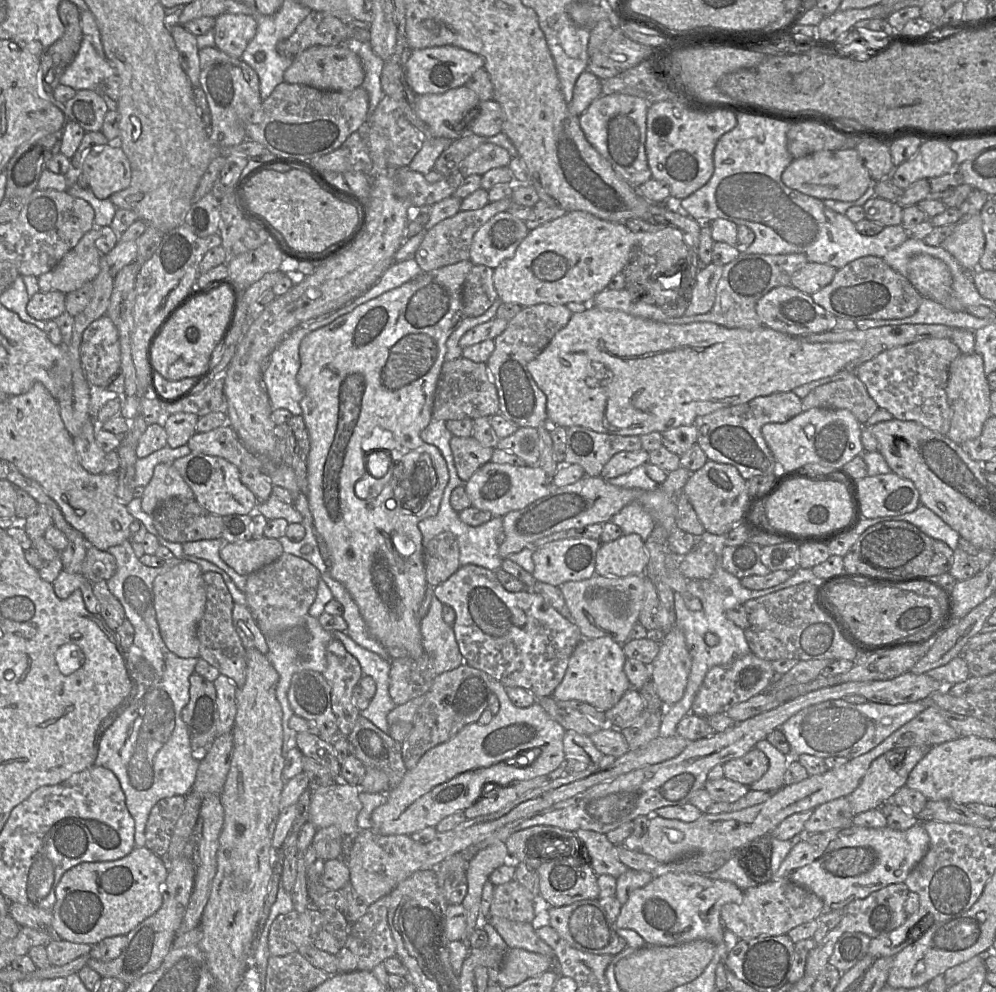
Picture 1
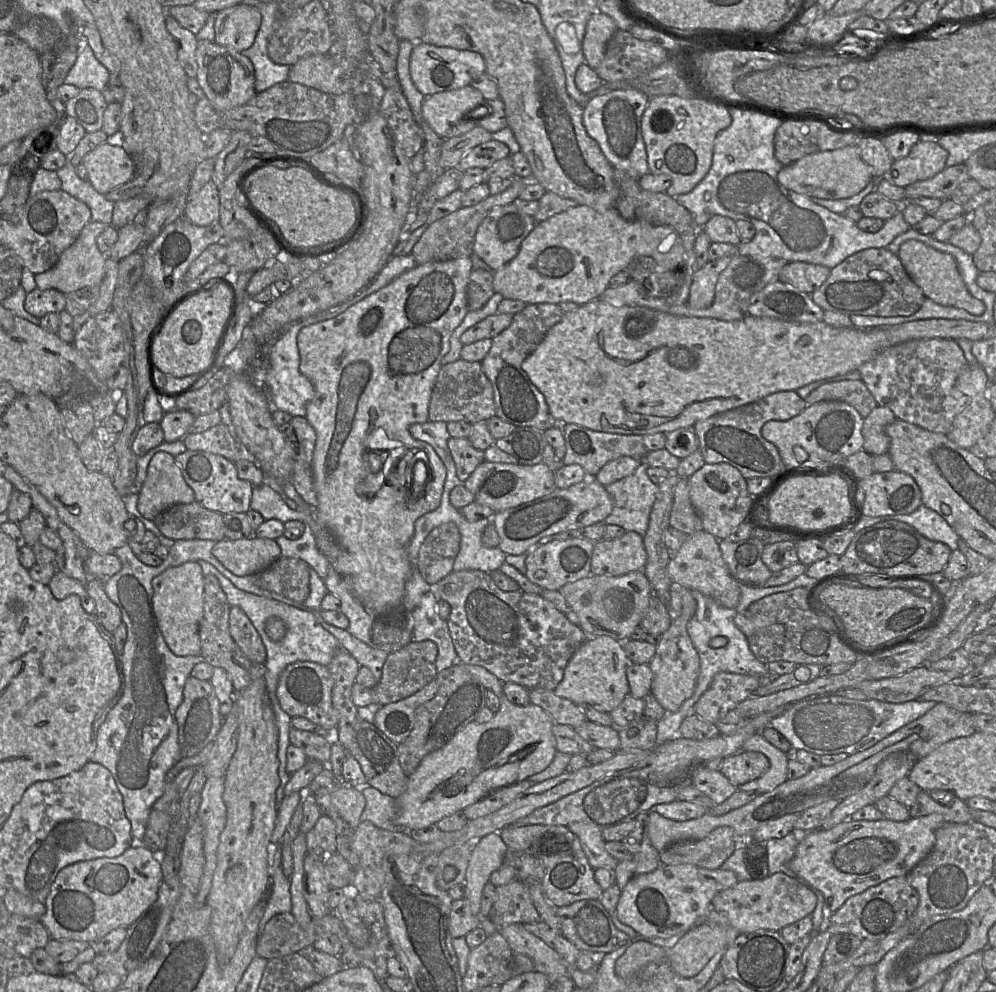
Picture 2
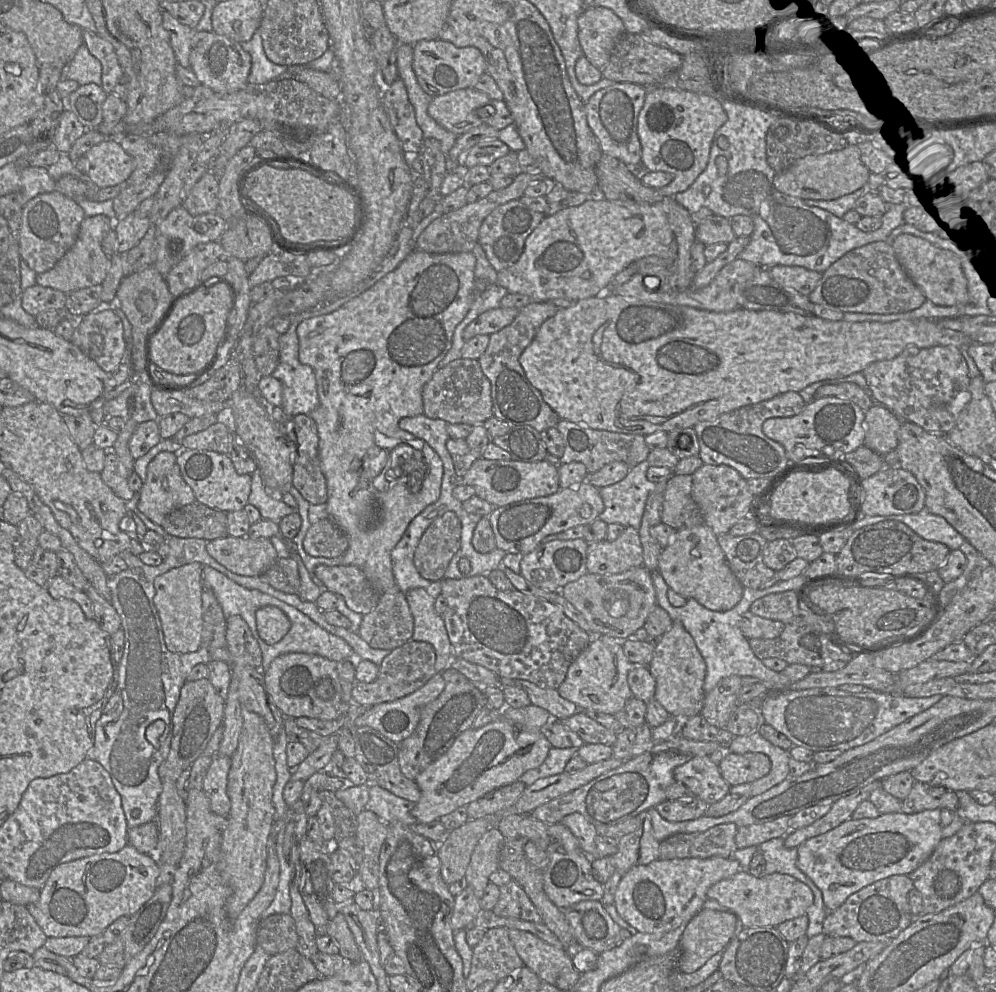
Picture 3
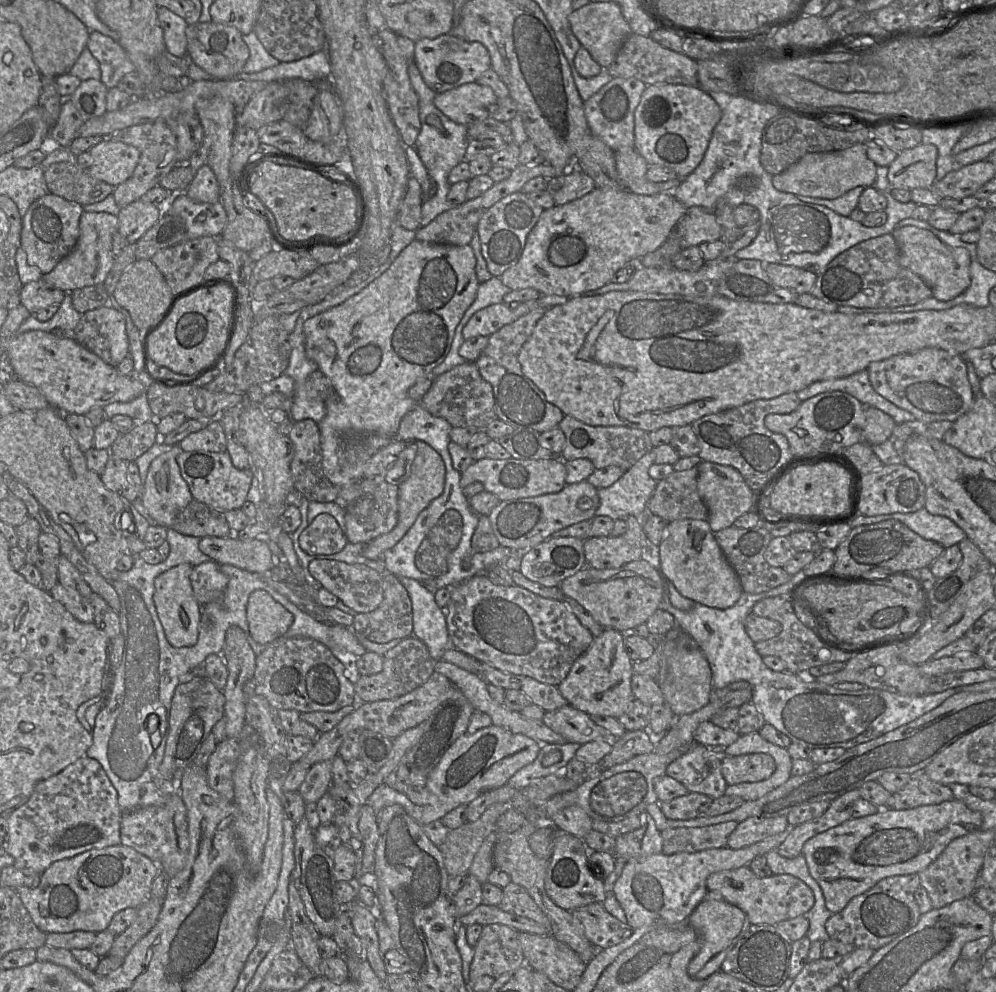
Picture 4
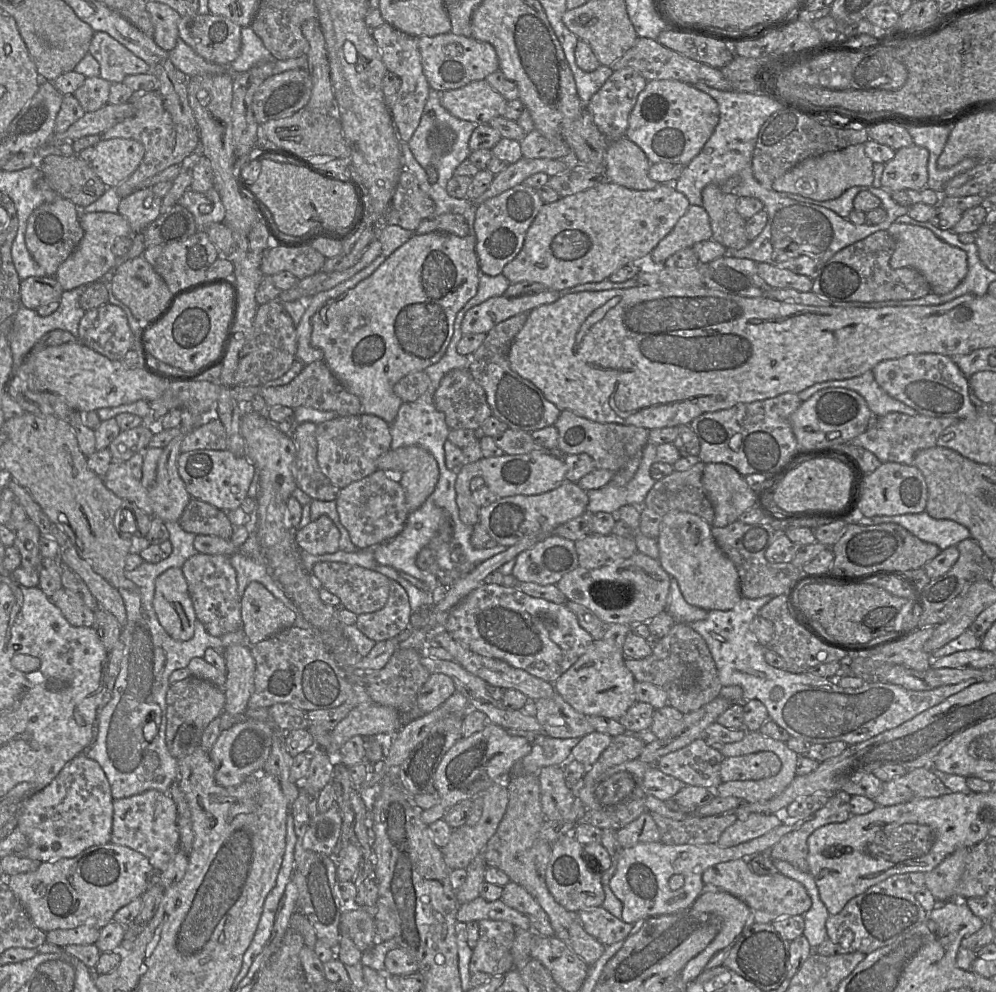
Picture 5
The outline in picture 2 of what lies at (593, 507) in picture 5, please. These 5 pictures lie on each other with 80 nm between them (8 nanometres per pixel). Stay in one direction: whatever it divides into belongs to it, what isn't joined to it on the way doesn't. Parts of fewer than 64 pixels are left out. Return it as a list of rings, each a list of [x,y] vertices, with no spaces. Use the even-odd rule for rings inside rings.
[[[641,464],[627,477],[604,486],[613,500],[611,514],[604,520],[606,525],[621,526],[626,532],[645,535],[651,509],[658,493],[658,485],[647,475],[649,465]]]

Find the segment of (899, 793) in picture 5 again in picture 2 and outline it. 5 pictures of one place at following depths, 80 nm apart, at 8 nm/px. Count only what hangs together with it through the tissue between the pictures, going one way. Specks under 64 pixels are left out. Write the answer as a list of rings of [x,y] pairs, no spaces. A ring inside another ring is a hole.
[[[921,790],[908,810],[911,817],[941,814],[946,823],[964,824],[973,821],[968,804],[947,790]]]

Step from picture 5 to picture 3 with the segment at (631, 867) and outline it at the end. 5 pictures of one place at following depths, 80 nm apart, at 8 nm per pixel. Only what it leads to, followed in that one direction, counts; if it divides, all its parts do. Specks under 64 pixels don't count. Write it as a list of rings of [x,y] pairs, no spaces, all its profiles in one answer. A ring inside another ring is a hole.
[[[710,857],[657,859],[647,865],[638,865],[626,872],[615,893],[615,906],[619,915],[638,932],[666,933],[687,923],[704,907],[707,891],[715,883],[741,871],[740,863],[733,858]]]

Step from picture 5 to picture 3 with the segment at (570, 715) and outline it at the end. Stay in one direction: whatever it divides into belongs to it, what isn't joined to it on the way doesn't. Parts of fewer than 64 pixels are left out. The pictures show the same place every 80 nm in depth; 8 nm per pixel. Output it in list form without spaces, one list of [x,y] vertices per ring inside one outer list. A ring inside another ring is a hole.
[[[578,711],[576,714],[558,721],[575,732],[585,744],[613,746],[616,742],[617,734],[589,718],[585,711]]]

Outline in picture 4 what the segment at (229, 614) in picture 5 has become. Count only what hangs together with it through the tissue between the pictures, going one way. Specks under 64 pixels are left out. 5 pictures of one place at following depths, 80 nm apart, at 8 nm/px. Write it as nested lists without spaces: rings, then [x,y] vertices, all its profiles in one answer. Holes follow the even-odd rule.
[[[215,561],[203,562],[193,567],[190,575],[194,596],[201,607],[219,599],[225,593],[228,577]]]

